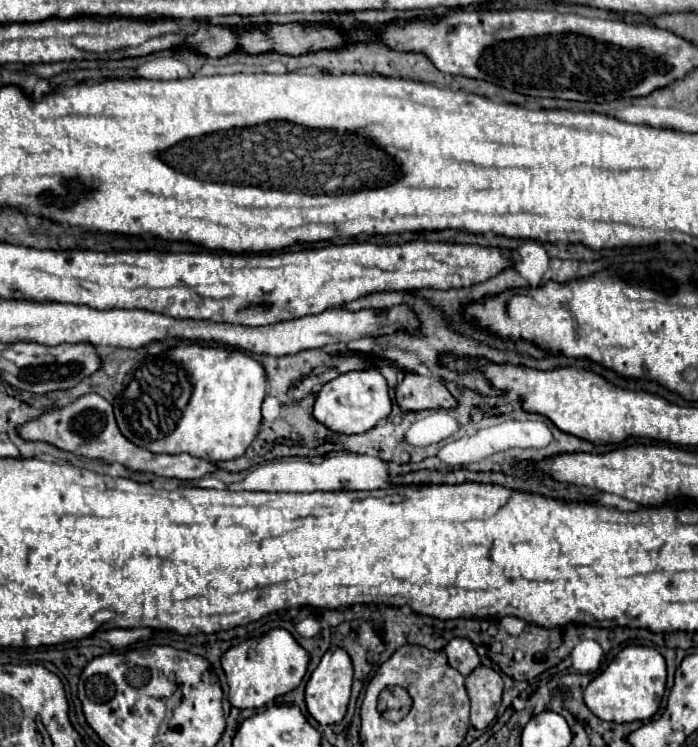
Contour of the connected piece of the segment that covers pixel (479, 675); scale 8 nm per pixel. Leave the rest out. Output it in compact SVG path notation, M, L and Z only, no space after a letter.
M479 665L467 679L465 687L471 699L471 727L483 731L495 719L501 695L503 695L503 679L501 675L491 669Z

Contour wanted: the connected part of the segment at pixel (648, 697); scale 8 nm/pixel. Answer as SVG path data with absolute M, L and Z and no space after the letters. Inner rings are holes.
M625 647L585 689L585 705L603 721L631 723L655 715L665 693L665 659L651 647Z

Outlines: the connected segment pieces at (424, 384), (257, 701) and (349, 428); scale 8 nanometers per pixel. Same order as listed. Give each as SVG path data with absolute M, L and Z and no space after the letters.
M405 373L405 379L397 387L397 403L403 411L421 411L421 409L449 409L455 407L457 401L435 377Z
M285 629L269 631L267 637L263 637L255 649L249 647L249 641L231 647L221 657L221 665L229 683L229 703L237 709L253 709L273 701L279 695L293 691L307 673L307 663L307 651Z
M361 369L361 371L349 371L333 381L325 383L321 391L317 393L313 415L317 421L325 423L329 429L337 433L365 433L373 429L381 419L385 419L391 413L391 397L385 377L377 369Z

